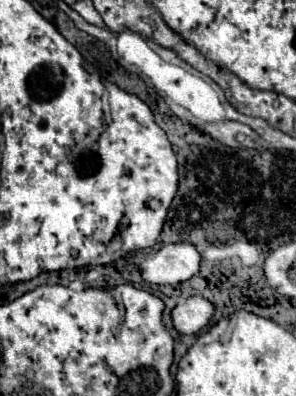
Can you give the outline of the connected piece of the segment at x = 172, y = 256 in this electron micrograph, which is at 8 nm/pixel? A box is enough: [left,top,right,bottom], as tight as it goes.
[138,244,200,284]

